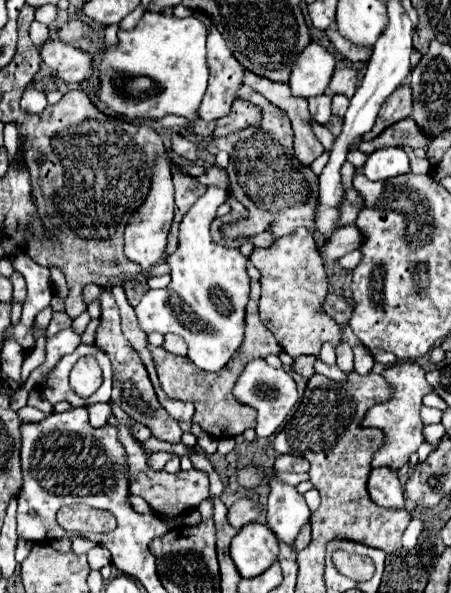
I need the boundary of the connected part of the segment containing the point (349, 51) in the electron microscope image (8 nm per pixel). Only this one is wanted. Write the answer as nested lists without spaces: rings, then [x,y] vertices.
[[[336,30],[336,32],[328,32],[328,40],[330,40],[330,44],[332,44],[345,59],[352,62],[367,62],[373,52],[372,48],[352,44],[352,42],[346,40],[338,30]]]

